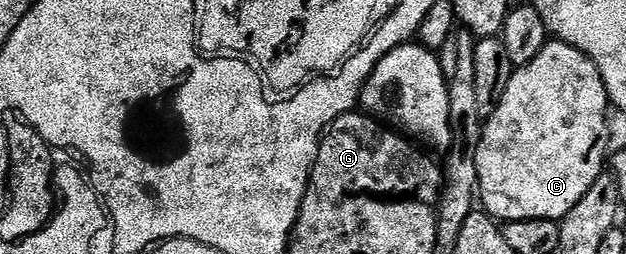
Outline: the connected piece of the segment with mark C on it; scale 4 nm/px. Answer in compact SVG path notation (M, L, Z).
M554 39L548 40L547 46L543 48L541 55L537 55L537 59L533 59L528 65L518 66L514 75L509 79L509 87L505 87L505 95L501 95L497 107L491 112L490 117L486 118L481 143L477 147L477 179L479 180L477 197L487 216L499 223L525 219L549 219L562 222L563 217L569 215L569 211L573 211L577 203L581 203L585 191L589 191L589 187L593 187L596 179L605 172L603 160L606 157L608 160L609 157L609 149L607 153L607 109L609 110L609 102L605 83L601 79L601 71L597 71L595 64L584 53L577 51L577 47L569 43Z

